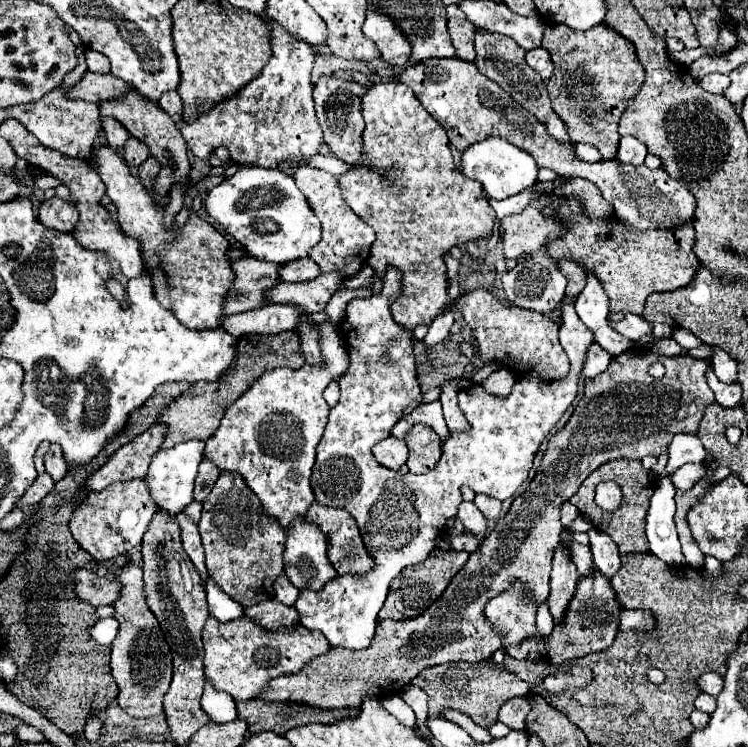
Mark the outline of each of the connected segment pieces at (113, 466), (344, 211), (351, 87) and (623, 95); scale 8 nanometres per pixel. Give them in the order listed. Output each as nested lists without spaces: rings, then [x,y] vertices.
[[[154,423],[142,435],[120,447],[94,475],[90,475],[90,479],[86,479],[84,495],[90,495],[92,491],[102,491],[104,487],[110,487],[110,483],[144,479],[150,459],[160,449],[164,437],[166,427],[162,427],[162,423]]]
[[[300,166],[294,173],[294,181],[310,201],[310,207],[314,209],[318,219],[322,221],[322,239],[308,257],[318,263],[322,273],[342,271],[342,275],[354,275],[368,259],[370,245],[376,239],[374,229],[368,223],[362,223],[362,219],[358,219],[358,215],[354,215],[354,211],[346,205],[338,189],[336,175],[309,166]]]
[[[324,75],[314,83],[314,103],[318,123],[324,131],[324,143],[332,149],[332,153],[346,161],[346,163],[360,163],[362,161],[362,95],[368,89],[354,81],[346,81],[334,75]]]
[[[548,23],[541,46],[548,49],[554,63],[553,75],[546,82],[552,109],[564,121],[572,143],[592,143],[594,147],[598,147],[604,159],[612,159],[618,151],[620,135],[616,129],[618,129],[622,111],[628,107],[628,101],[640,91],[644,83],[644,67],[638,63],[634,45],[626,41],[626,37],[618,35],[618,31],[614,31],[612,27],[604,23],[588,31],[572,31],[566,25]]]

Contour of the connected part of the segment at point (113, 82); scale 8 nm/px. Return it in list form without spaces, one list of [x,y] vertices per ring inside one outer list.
[[[86,73],[74,87],[66,89],[66,97],[70,99],[82,99],[82,101],[108,101],[116,99],[124,91],[128,91],[128,83],[122,83],[122,79],[114,75],[98,75],[98,73]]]

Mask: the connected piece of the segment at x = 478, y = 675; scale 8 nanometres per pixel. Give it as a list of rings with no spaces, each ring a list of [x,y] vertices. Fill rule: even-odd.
[[[444,663],[442,667],[428,667],[422,675],[414,677],[414,685],[418,685],[428,695],[430,705],[430,719],[440,717],[442,709],[456,709],[468,715],[476,725],[490,727],[496,723],[498,709],[502,703],[516,695],[526,695],[530,689],[528,685],[518,679],[516,675],[504,671],[502,667],[486,667],[484,663]]]

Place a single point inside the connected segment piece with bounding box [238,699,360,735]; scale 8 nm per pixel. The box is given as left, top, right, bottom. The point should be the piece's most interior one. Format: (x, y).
(261, 715)

